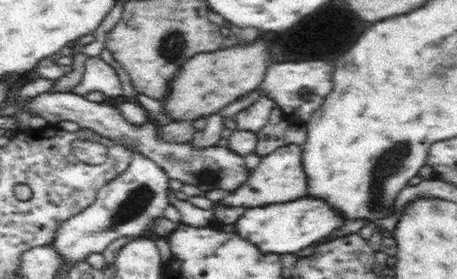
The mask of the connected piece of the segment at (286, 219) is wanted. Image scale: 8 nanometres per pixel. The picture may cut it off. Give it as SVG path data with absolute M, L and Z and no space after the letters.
M306 195L303 198L294 199L293 202L245 209L234 222L233 230L261 252L283 255L294 254L323 236L329 238L329 234L335 232L345 221L340 214L332 210L331 206L328 206L327 202L312 198L312 195Z

